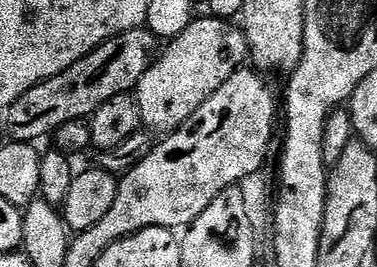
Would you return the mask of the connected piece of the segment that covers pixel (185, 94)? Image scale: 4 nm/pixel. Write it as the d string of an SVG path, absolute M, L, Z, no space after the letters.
M199 17L192 18L191 23L188 25L185 31L175 39L170 40L170 42L164 46L167 48L165 48L160 55L158 52L157 58L154 60L154 62L152 62L149 70L143 74L141 81L139 84L137 84L137 86L135 86L133 94L135 96L135 104L139 106L139 122L144 128L148 127L148 129L146 128L148 132L163 131L159 133L170 133L172 131L176 131L181 124L183 124L185 121L189 121L189 117L193 117L193 113L197 113L197 109L201 109L201 105L206 101L206 99L208 99L208 97L210 97L210 95L217 93L217 89L221 89L221 85L225 85L225 81L229 81L229 77L234 71L238 71L244 66L245 60L248 58L248 53L247 39L245 36L243 36L242 30L240 30L238 26L230 25L228 22L225 22L222 19L217 19L214 17L206 18L207 19L199 19Z

